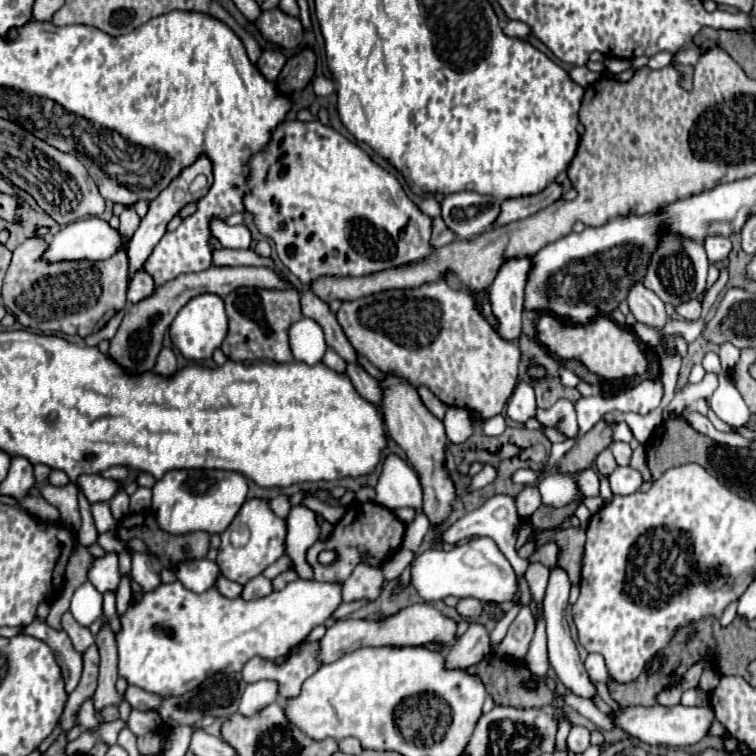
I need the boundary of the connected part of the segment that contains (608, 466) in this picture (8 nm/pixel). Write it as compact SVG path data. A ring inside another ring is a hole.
M604 449L604 451L596 457L596 467L598 467L598 473L600 473L600 475L606 475L606 477L618 467L610 449Z

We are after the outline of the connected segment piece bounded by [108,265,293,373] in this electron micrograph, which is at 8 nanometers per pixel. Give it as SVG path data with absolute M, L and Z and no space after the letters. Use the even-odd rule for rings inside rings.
M212 266L200 273L188 273L180 275L174 281L156 287L156 293L136 305L130 305L126 309L126 315L110 341L110 351L108 355L118 361L126 371L130 373L140 373L140 371L150 371L154 369L154 361L158 357L158 351L162 347L162 339L166 329L170 327L172 319L178 315L178 311L196 295L202 293L214 293L220 297L226 297L230 291L239 287L266 287L266 289L284 290L293 287L291 283L282 281L275 271L270 271L266 267L255 266Z

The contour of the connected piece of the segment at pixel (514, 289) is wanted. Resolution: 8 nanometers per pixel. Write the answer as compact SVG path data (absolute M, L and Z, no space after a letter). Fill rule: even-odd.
M530 255L520 259L504 259L490 287L490 303L498 319L498 333L506 341L516 341L522 331L524 287L528 283L528 271L532 271Z

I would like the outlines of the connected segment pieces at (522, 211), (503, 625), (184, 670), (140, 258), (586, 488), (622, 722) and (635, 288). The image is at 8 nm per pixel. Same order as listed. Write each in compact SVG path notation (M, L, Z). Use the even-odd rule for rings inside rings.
M554 183L536 195L504 199L500 205L500 215L496 217L496 225L508 225L512 221L526 219L528 215L534 215L536 211L552 205L558 197L560 197L560 185Z
M516 597L516 601L512 603L512 609L498 621L498 625L496 625L496 627L492 629L492 633L490 633L490 643L492 643L492 647L504 639L504 635L506 635L506 631L508 631L508 625L510 625L510 623L514 621L514 617L518 615L518 609L520 609L520 599Z
M296 579L280 591L272 591L268 597L254 601L244 601L242 597L228 599L222 597L216 587L210 587L204 593L194 593L186 589L180 581L160 583L156 589L146 591L140 601L132 601L126 613L120 617L120 631L116 633L118 645L118 675L124 677L130 685L136 685L144 691L162 693L162 695L182 695L204 679L210 673L235 673L242 671L244 663L256 655L266 659L286 657L314 627L324 625L328 617L342 603L342 583L338 581L316 581L316 579Z
M200 157L194 165L186 167L186 169L180 173L180 177L170 183L170 187L166 187L154 201L150 201L150 211L148 211L148 215L140 221L140 227L136 229L136 233L132 235L132 239L130 239L130 243L128 243L128 265L130 265L130 267L128 267L128 271L130 271L128 277L132 277L136 271L144 271L144 263L148 261L148 255L152 255L156 243L160 243L162 235L166 233L168 221L170 221L186 203L194 203L194 201L198 201L200 197L204 197L204 195L208 193L210 185L212 185L212 165L210 165L210 161L208 161L206 157ZM198 175L204 175L204 177L206 177L206 187L202 187L200 191L190 191L190 185L192 185L192 181L194 181Z
M594 469L588 471L580 471L580 475L576 475L576 485L580 487L580 491L586 497L596 497L598 495L598 475Z
M652 705L652 707L622 707L610 715L614 727L626 731L628 735L640 739L642 743L648 745L666 745L666 747L684 747L698 743L702 737L706 737L710 723L714 721L714 711L712 707L662 707L662 705Z
M634 283L630 287L626 301L628 301L628 307L630 307L632 315L638 321L642 321L646 325L652 325L652 327L666 325L668 315L664 311L662 299L654 291L648 291L642 283Z

